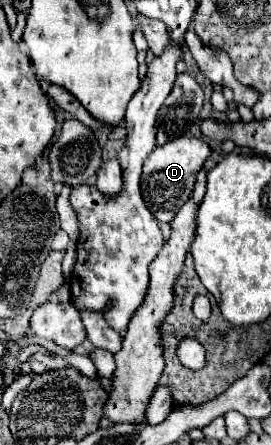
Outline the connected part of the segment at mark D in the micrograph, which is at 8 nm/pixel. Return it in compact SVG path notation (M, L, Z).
M181 136L165 146L157 146L149 158L143 164L143 174L141 174L141 192L147 208L153 212L153 216L159 222L171 222L179 208L185 204L185 200L191 198L193 186L195 186L195 176L203 168L203 164L211 156L211 146L199 138L191 136Z

